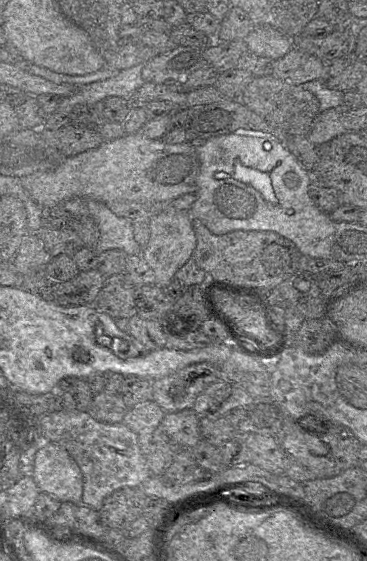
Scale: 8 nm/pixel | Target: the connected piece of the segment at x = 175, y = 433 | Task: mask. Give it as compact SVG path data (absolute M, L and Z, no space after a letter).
M193 409L166 413L159 429L181 448L192 449L202 439L200 417Z

